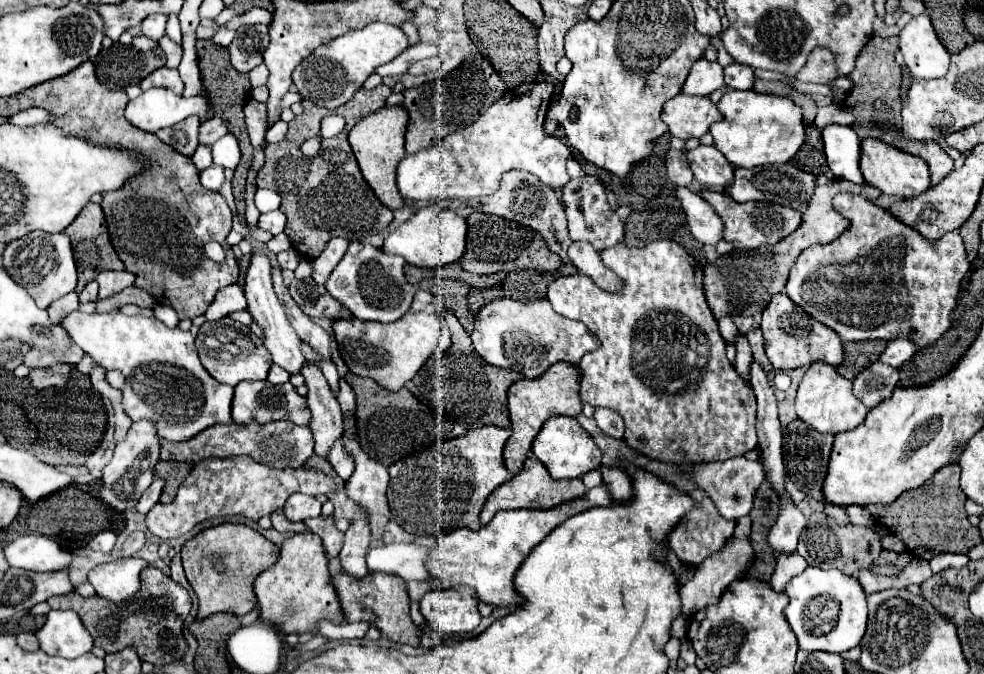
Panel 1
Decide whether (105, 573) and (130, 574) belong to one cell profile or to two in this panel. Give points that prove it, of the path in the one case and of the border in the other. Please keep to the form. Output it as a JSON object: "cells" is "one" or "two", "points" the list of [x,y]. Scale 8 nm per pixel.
{"cells":"one","points":[[118,579]]}

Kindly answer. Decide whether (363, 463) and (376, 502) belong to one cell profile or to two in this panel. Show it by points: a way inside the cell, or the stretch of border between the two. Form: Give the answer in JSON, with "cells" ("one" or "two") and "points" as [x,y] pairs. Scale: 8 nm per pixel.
{"cells":"one","points":[[370,484]]}

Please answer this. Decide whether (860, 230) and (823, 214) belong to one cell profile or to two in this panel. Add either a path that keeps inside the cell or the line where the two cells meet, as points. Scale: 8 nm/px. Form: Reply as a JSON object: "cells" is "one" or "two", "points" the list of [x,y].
{"cells":"two","points":[[796,262],[806,248],[833,242],[851,226],[851,222],[834,208],[833,199],[837,193],[856,193],[866,198],[866,200],[874,201]]}

